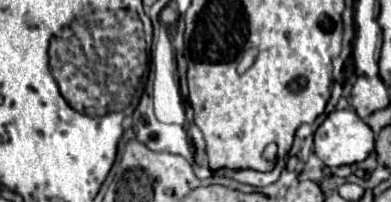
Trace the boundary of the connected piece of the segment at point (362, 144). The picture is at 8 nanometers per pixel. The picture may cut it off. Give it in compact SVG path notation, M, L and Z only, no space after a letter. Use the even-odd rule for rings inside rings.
M351 107L329 113L327 119L315 131L315 155L331 169L359 163L367 159L373 153L373 149L375 149L375 139L371 127L363 119L359 119Z

